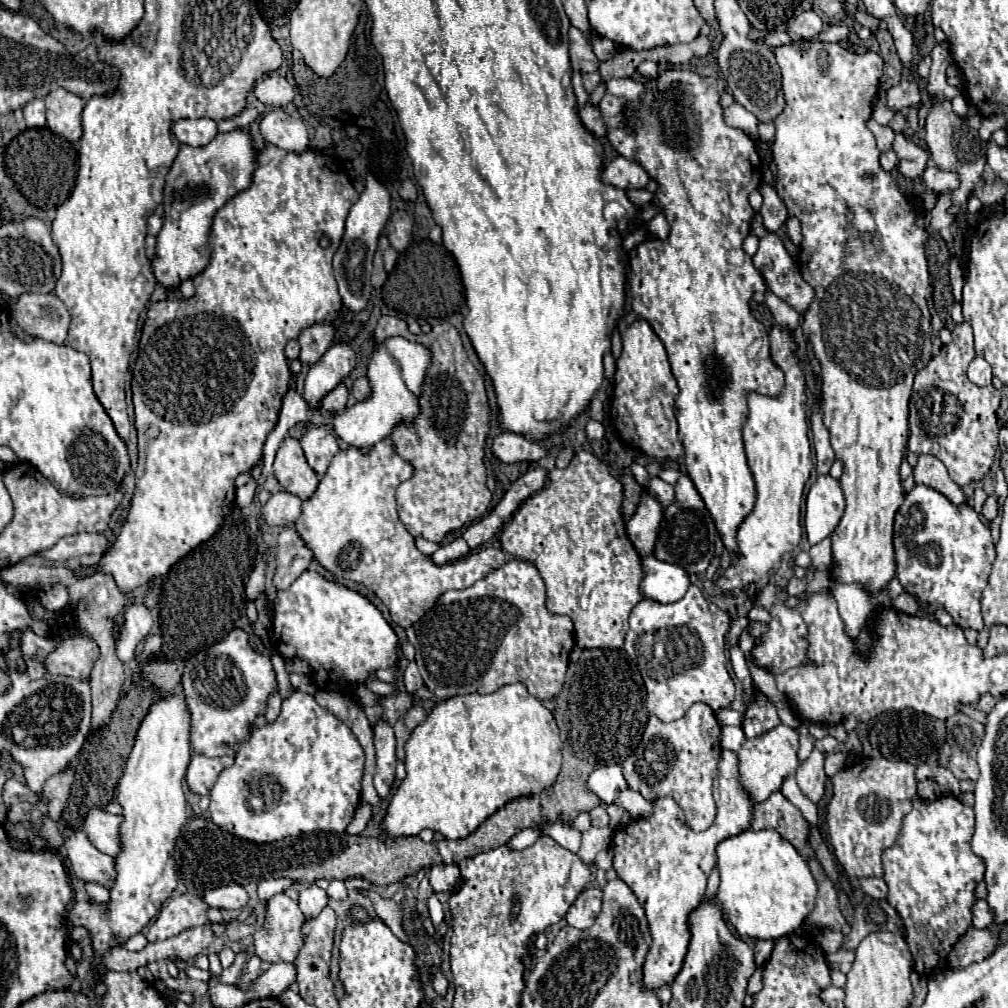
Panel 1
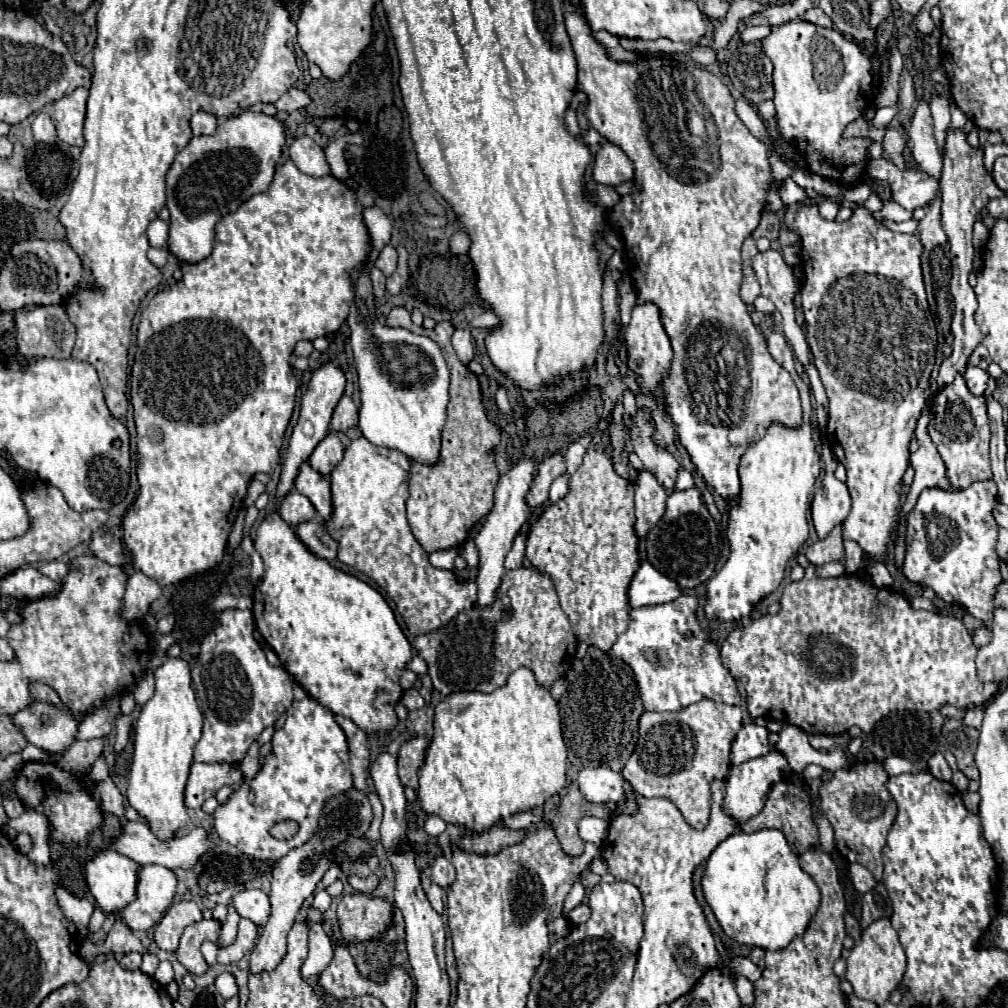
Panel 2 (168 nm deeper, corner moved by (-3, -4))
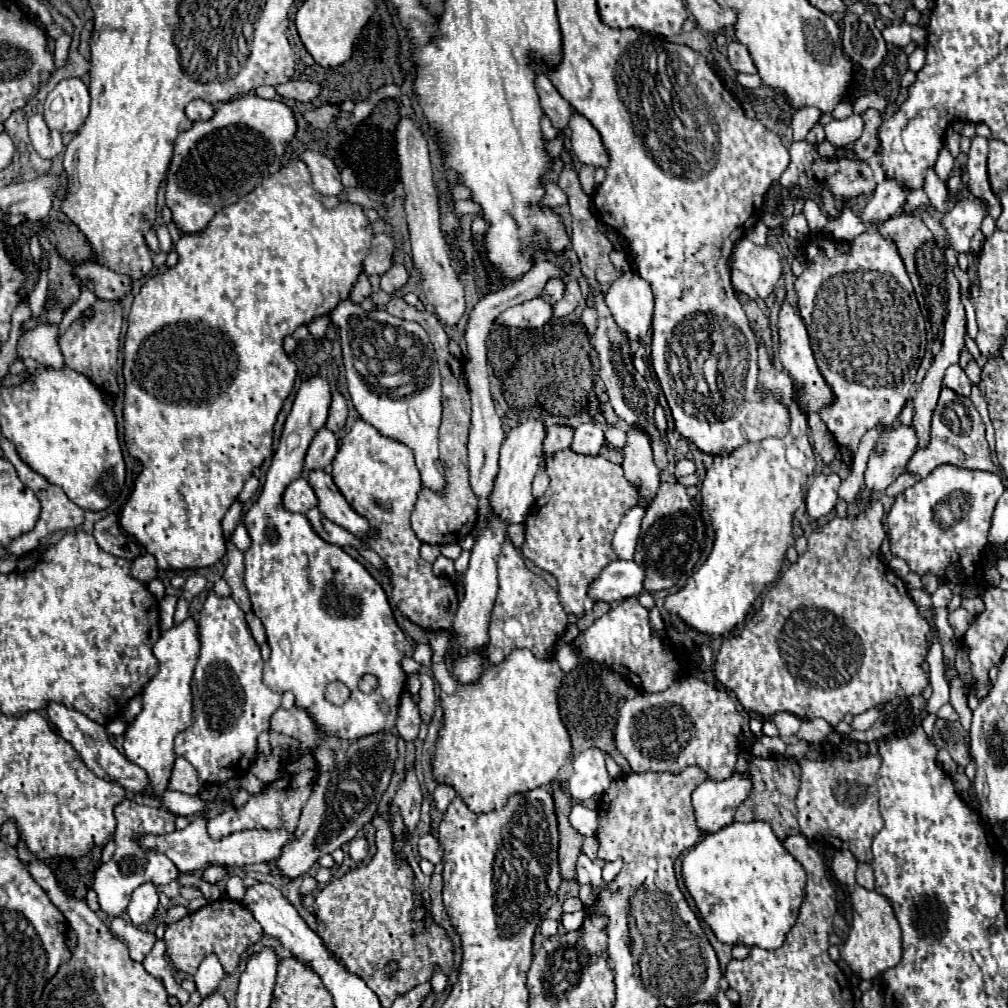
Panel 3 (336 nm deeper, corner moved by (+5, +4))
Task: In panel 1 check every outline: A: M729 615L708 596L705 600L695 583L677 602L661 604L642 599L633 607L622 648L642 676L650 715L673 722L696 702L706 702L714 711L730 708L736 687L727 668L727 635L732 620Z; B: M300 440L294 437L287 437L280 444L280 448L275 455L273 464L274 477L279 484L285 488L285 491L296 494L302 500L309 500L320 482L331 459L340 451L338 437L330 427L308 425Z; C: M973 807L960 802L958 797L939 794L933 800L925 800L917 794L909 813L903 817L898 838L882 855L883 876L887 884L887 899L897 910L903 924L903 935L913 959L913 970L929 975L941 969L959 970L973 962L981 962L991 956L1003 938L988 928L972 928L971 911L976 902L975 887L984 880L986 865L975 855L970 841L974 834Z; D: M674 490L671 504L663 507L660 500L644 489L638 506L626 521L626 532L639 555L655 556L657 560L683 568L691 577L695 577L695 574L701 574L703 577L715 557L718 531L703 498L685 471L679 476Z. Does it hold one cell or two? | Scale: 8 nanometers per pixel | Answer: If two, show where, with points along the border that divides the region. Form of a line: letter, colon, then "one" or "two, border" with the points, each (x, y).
A: one
B: two, border (300, 440), (299, 444), (304, 458), (319, 477)
C: two, border (971, 928), (952, 946), (947, 957), (948, 968)
D: two, border (664, 507), (657, 528), (652, 554)

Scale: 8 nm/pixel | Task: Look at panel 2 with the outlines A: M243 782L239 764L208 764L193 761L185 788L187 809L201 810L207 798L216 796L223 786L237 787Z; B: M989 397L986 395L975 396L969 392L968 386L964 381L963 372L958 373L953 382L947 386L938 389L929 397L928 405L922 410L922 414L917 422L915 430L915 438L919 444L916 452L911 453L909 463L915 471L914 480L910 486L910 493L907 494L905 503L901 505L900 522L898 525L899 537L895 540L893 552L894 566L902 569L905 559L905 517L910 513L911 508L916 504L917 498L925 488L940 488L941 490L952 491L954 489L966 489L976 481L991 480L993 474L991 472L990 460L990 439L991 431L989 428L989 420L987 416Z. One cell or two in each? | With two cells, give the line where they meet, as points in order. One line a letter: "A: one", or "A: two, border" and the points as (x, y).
A: one
B: two, border (928, 404), (926, 431), (943, 461), (948, 481), (955, 488)

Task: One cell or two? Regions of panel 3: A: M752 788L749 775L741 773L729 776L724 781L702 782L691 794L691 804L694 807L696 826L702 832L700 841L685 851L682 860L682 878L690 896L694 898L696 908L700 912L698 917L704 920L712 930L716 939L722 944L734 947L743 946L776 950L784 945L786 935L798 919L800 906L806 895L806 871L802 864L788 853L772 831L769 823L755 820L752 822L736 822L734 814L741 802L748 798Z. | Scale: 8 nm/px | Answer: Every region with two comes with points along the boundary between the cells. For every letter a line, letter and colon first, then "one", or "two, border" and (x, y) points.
A: two, border (735, 821), (720, 827), (716, 831), (703, 834)

